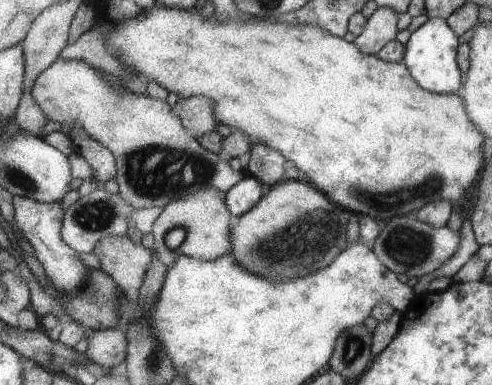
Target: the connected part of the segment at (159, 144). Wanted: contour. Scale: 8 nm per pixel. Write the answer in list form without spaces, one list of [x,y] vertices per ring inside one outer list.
[[[58,58],[38,76],[31,94],[48,120],[70,126],[81,125],[91,138],[113,153],[118,167],[115,180],[119,185],[119,194],[133,208],[164,208],[173,201],[212,187],[225,194],[248,175],[245,169],[235,172],[230,167],[228,158],[204,148],[198,137],[183,126],[180,116],[166,101],[134,94],[130,90],[120,91],[112,87],[111,83],[102,81],[99,70],[84,61]]]

